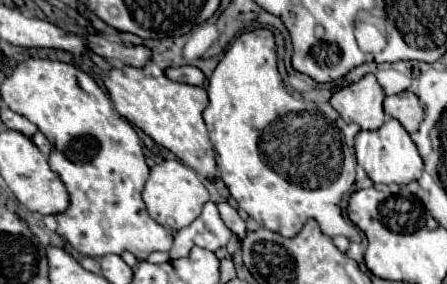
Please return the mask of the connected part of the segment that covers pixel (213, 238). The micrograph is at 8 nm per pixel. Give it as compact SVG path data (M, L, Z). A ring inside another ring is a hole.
M208 201L204 205L200 217L174 235L174 245L170 249L170 257L172 259L186 257L194 245L216 251L218 247L224 247L230 241L230 237L232 237L232 233L224 225L216 203Z

